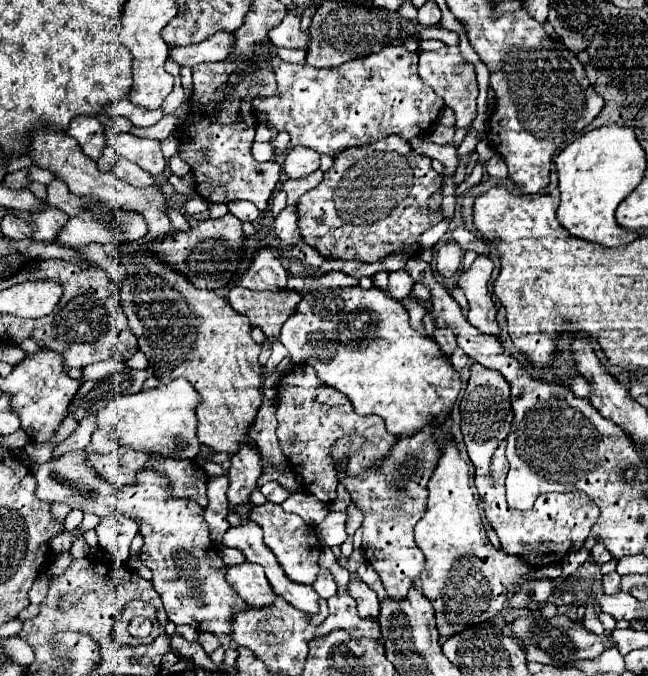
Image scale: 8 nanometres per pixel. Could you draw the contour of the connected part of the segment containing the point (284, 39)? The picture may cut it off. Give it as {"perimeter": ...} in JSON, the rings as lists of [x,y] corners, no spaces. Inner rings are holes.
{"perimeter":[[[287,13],[281,25],[277,25],[271,33],[269,39],[275,47],[289,47],[289,49],[307,49],[311,37],[307,31],[301,31],[299,17]]]}

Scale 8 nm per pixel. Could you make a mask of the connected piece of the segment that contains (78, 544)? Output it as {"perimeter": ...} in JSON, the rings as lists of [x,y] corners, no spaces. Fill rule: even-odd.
{"perimeter":[[[77,535],[77,537],[73,539],[73,547],[71,547],[69,553],[71,553],[73,559],[81,559],[81,557],[87,557],[87,555],[89,555],[89,545],[85,543],[83,535]]]}

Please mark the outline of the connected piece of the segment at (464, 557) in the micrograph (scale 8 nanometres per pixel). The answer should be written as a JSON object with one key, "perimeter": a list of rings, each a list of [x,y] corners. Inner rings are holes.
{"perimeter":[[[435,431],[435,437],[443,443],[445,451],[429,481],[429,505],[425,517],[415,525],[415,543],[425,555],[421,593],[435,609],[441,639],[449,639],[453,633],[461,633],[461,629],[469,625],[479,625],[495,617],[507,605],[505,587],[535,569],[519,557],[505,555],[489,543],[469,485],[469,467],[459,457],[451,439],[439,431]]]}

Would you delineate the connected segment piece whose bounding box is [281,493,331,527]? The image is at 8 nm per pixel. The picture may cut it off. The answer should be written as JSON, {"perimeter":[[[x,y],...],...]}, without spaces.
{"perimeter":[[[295,493],[295,495],[289,495],[281,503],[281,507],[285,511],[289,511],[289,513],[301,515],[307,521],[307,525],[311,525],[311,527],[317,527],[327,517],[327,513],[331,511],[331,507],[327,503],[321,503],[311,493]]]}

